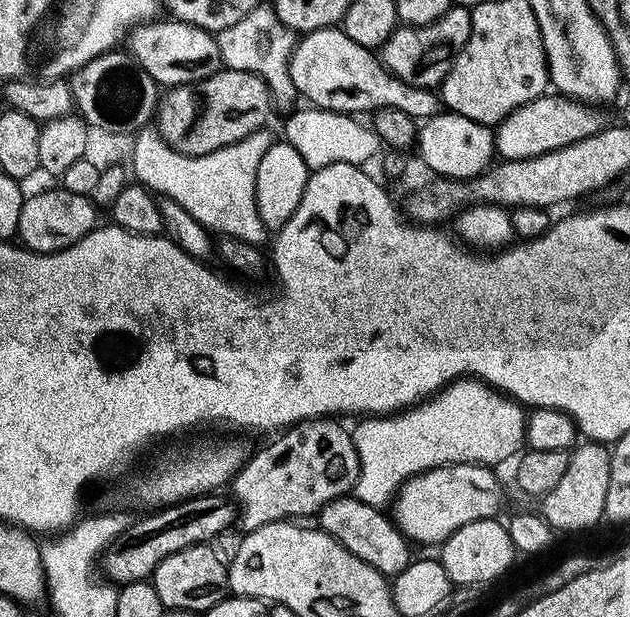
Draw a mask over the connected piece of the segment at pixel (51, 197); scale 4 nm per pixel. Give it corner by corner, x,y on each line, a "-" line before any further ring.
60,187
45,189
42,193
26,196
23,203
23,211
19,211
19,227
17,237
24,248
35,253
58,253
60,249
66,249
74,245
79,239
83,239
92,229
98,228
98,206
89,197
75,195
71,191

